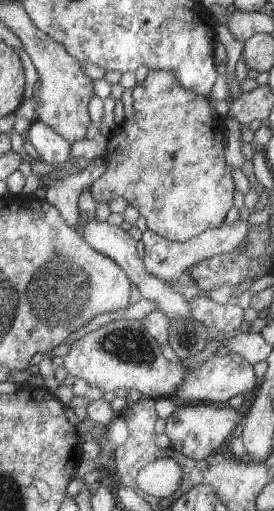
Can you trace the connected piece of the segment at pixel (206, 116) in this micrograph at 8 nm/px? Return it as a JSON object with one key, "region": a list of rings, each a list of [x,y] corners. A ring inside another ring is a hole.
{"region":[[[155,69],[148,73],[146,78],[143,82],[139,83],[133,90],[133,114],[131,118],[128,118],[124,120],[116,129],[110,134],[111,136],[111,142],[113,142],[113,150],[111,149],[111,152],[109,152],[109,155],[106,156],[107,163],[108,163],[108,169],[107,172],[105,172],[104,175],[102,175],[99,180],[96,180],[92,186],[91,186],[91,192],[96,200],[96,202],[103,201],[111,203],[111,200],[115,200],[115,198],[119,198],[119,196],[125,198],[131,206],[135,207],[137,210],[139,210],[139,214],[141,214],[147,222],[148,229],[151,229],[153,232],[159,233],[165,238],[171,239],[172,241],[188,241],[189,239],[192,239],[193,237],[199,236],[202,232],[205,232],[207,229],[216,229],[221,226],[223,226],[225,222],[225,218],[227,218],[227,214],[229,214],[229,210],[231,210],[231,206],[233,206],[233,194],[235,194],[236,184],[234,181],[234,168],[226,161],[225,158],[225,147],[226,147],[226,118],[216,116],[214,114],[214,110],[212,107],[212,102],[208,101],[208,98],[205,98],[204,96],[201,96],[199,93],[196,93],[195,91],[186,89],[176,77],[176,74],[174,72],[168,71],[168,70],[161,70],[161,69]]]}

